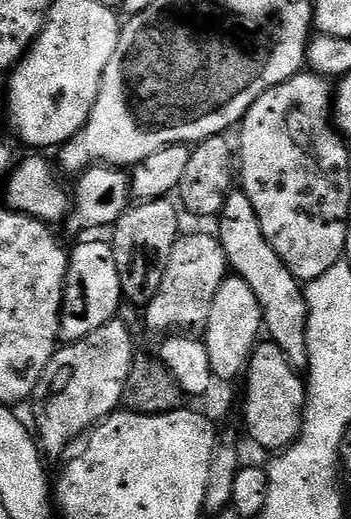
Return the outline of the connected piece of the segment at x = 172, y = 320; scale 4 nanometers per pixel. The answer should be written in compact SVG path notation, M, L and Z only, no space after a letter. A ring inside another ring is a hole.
M180 235L169 254L159 293L155 295L152 304L146 305L148 330L159 331L160 337L166 338L172 334L190 333L192 331L190 328L195 328L198 324L199 327L206 325L209 310L213 306L213 298L228 275L225 250L218 235Z

